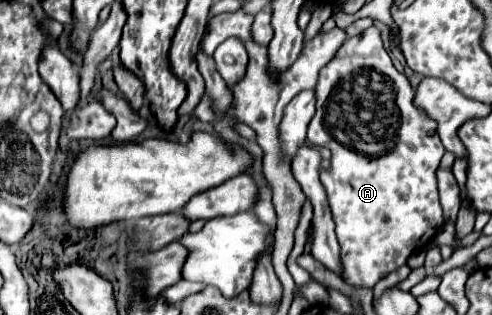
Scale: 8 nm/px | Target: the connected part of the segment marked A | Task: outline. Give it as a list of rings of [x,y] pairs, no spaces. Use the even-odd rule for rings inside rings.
[[[369,27],[357,37],[347,39],[331,63],[319,73],[317,111],[309,123],[309,141],[331,149],[331,169],[321,173],[333,221],[337,225],[337,239],[341,243],[343,275],[349,285],[375,287],[377,281],[407,263],[407,257],[427,247],[429,237],[443,227],[443,213],[435,171],[445,153],[437,135],[437,123],[413,107],[413,87],[407,77],[399,73],[383,47],[377,27]],[[363,69],[375,69],[383,77],[355,77]]]

